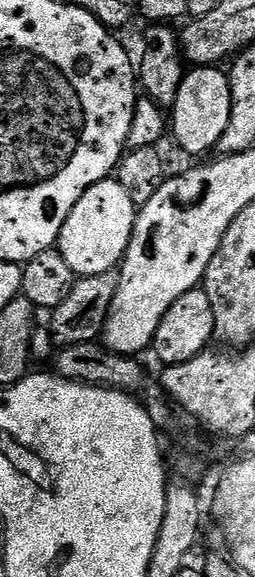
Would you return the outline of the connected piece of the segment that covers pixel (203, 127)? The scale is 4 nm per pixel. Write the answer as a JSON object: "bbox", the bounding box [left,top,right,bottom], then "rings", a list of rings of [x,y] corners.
{"bbox":[170,67,232,153],"rings":[[[196,67],[185,72],[182,87],[178,87],[178,95],[170,110],[170,133],[188,153],[208,153],[219,146],[222,135],[226,131],[226,123],[230,123],[232,110],[232,82],[227,72],[220,67]]]}

